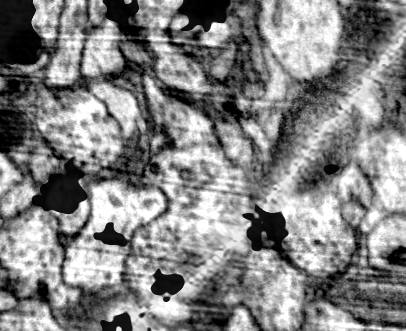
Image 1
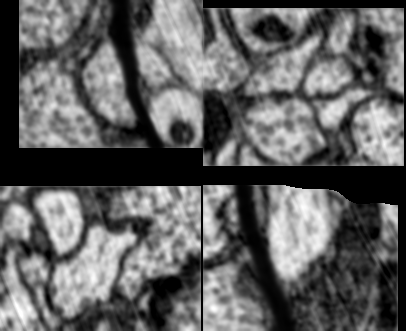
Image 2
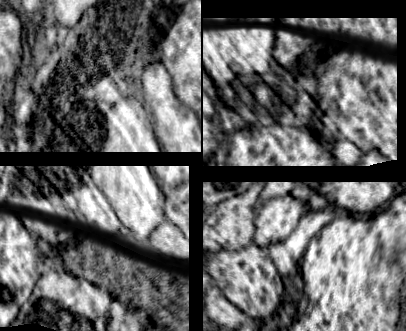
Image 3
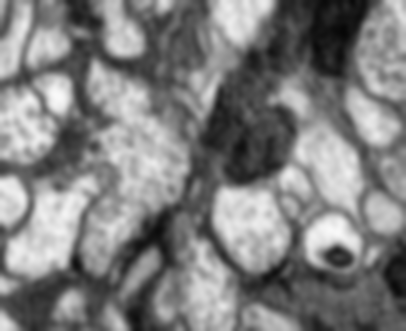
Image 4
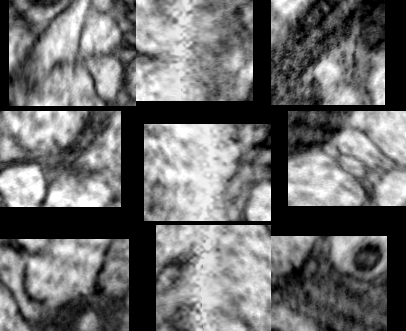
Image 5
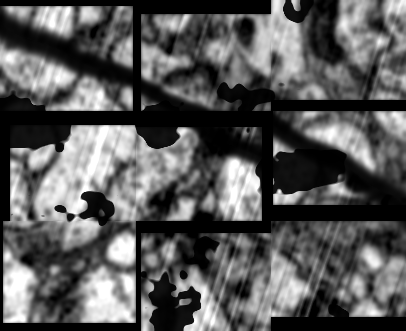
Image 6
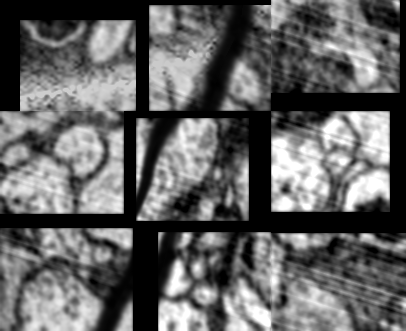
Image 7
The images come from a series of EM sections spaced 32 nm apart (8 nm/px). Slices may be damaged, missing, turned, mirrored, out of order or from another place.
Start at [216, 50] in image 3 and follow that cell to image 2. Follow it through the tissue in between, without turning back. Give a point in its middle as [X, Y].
[91, 277]

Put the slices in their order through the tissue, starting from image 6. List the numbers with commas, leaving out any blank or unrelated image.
6, 7, 1, 4, 5, 2, 3

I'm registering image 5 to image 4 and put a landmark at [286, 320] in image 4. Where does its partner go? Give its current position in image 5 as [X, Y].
[304, 326]

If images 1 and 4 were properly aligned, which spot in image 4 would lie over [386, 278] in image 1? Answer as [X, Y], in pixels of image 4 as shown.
[319, 281]

